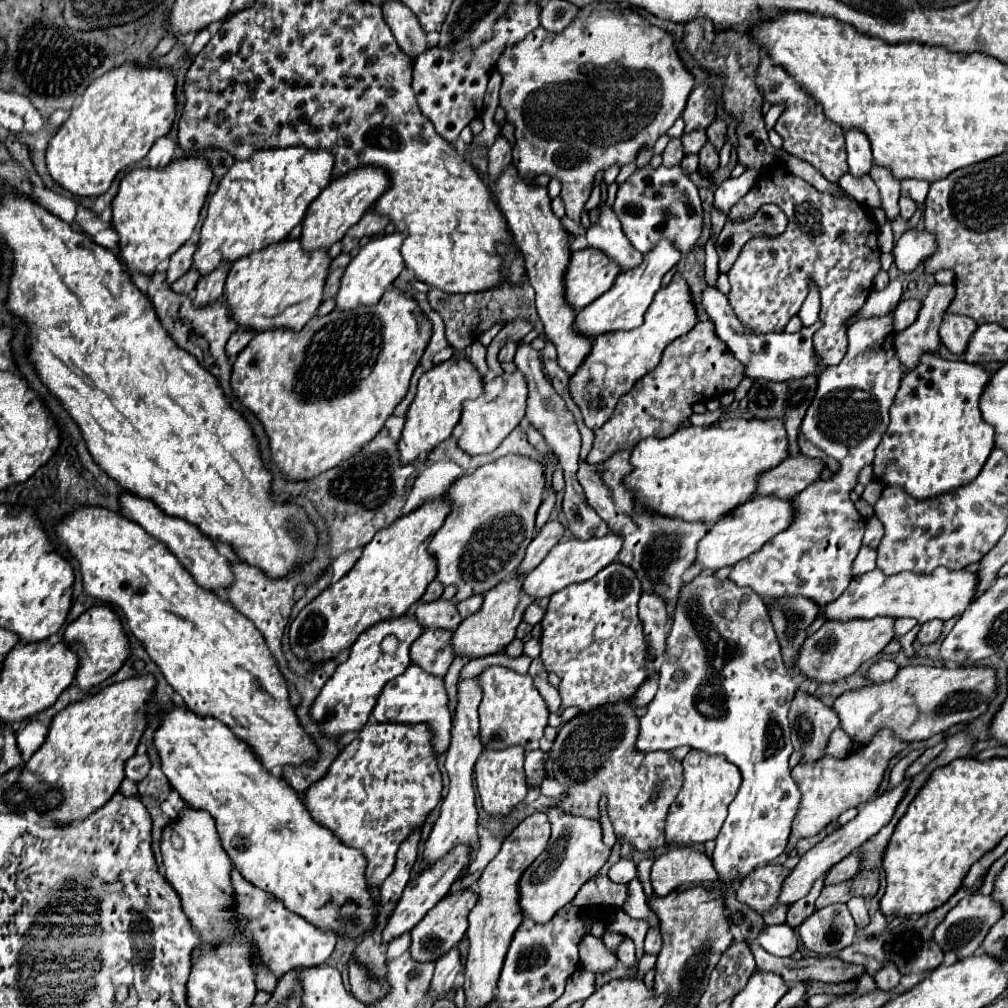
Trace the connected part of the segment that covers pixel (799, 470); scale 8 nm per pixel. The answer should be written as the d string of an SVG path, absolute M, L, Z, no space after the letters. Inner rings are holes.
M787 457L777 469L765 471L757 485L757 495L775 495L779 499L793 499L807 485L819 481L825 461L809 457Z

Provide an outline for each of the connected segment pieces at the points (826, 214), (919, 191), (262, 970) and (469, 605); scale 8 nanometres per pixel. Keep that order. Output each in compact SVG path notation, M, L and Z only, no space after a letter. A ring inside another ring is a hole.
M775 165L767 167L763 173L759 173L755 185L749 189L747 195L743 195L729 211L731 221L743 221L751 219L761 205L773 203L789 219L789 225L785 233L777 239L755 239L741 251L739 259L735 261L733 269L729 271L729 283L731 283L731 295L729 303L735 311L735 315L753 331L783 331L785 325L797 311L801 309L801 303L805 301L809 293L809 279L815 281L819 295L821 295L821 309L819 309L819 321L823 323L821 329L815 331L813 335L813 349L817 359L829 367L837 365L847 351L847 329L849 329L849 319L859 313L863 307L865 299L871 293L873 287L873 277L881 271L879 257L881 249L877 243L879 237L879 225L871 217L871 213L861 207L853 197L849 195L831 195L831 193L819 193L815 187L805 183L801 177L795 177L787 167Z
M903 179L901 181L901 193L909 195L915 203L923 203L929 191L929 183L921 181L921 179Z
M255 945L251 947L251 965L253 965L253 971L255 971L255 987L257 987L257 991L273 993L275 987L277 987L277 983L279 983L279 977L275 977L269 971L269 967L261 961L259 951L257 951Z
M473 595L473 597L469 597L469 599L465 599L465 601L461 601L459 603L459 613L461 613L461 617L465 619L465 617L469 617L469 615L473 615L473 613L477 613L479 609L481 609L481 605L483 605L483 595Z

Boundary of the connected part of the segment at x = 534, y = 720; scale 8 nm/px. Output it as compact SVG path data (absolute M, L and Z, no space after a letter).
M489 667L479 675L483 699L479 705L479 737L485 749L505 749L521 745L525 751L539 749L539 739L547 727L549 709L533 685L529 675L521 675L507 667Z

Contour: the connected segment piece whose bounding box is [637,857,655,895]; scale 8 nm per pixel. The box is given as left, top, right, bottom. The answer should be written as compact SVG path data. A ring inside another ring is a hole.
M647 857L643 859L639 865L637 865L637 871L639 871L639 881L643 885L643 891L645 895L653 895L653 887L651 887L651 881L649 881L649 873L651 873L651 865L653 865L653 857Z

